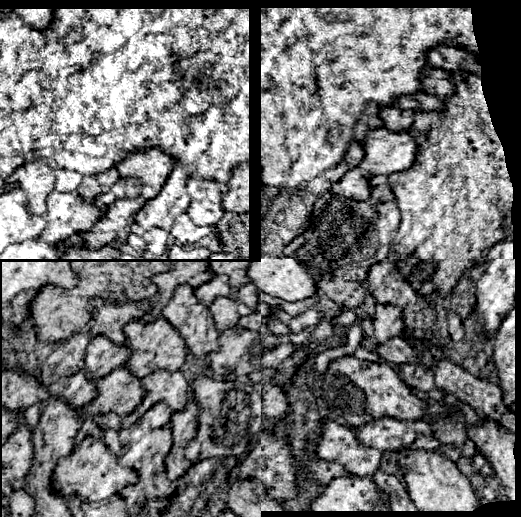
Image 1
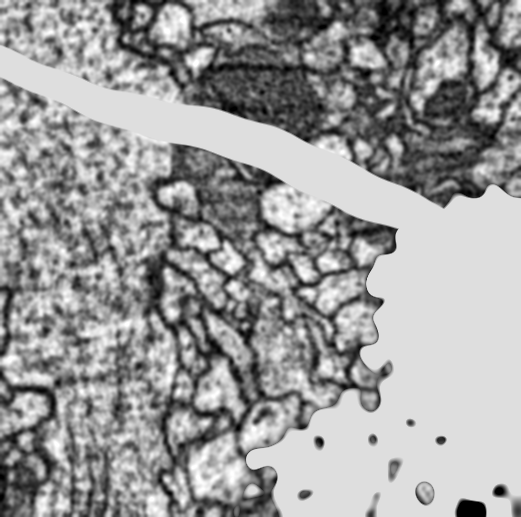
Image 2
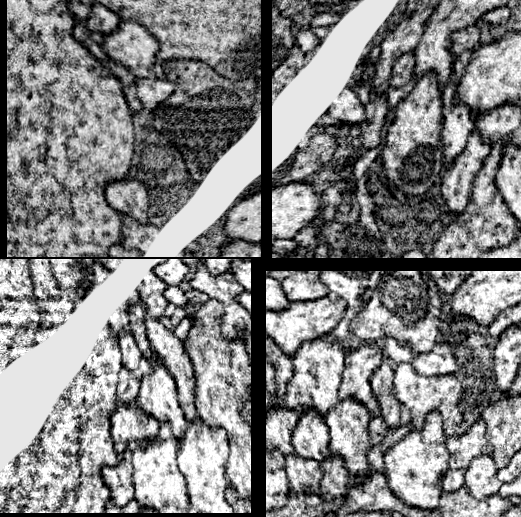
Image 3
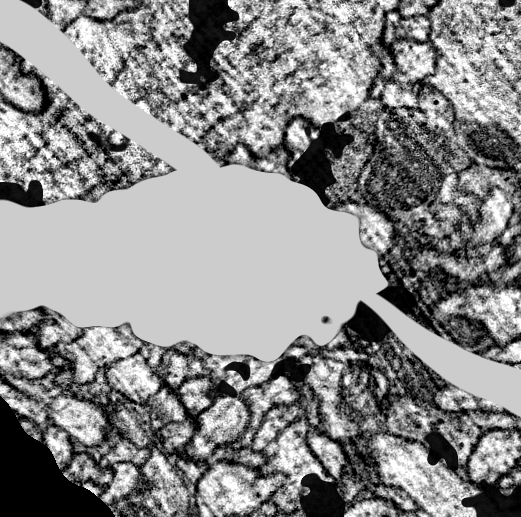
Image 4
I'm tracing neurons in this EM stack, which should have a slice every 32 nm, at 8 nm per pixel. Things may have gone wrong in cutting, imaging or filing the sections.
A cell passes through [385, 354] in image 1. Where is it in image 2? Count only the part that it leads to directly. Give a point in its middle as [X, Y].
[399, 49]

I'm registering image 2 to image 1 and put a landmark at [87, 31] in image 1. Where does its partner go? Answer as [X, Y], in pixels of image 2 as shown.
[52, 352]

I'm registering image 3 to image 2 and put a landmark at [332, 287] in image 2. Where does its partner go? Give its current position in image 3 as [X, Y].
[297, 316]

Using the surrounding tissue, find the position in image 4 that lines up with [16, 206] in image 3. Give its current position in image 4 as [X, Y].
[225, 48]

